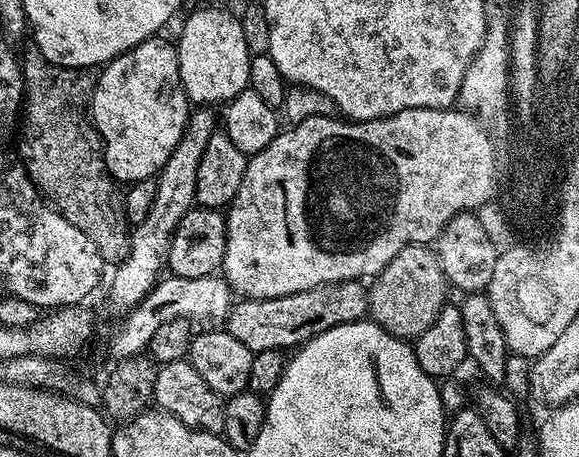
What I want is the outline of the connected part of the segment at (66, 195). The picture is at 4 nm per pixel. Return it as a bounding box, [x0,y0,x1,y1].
[16,45,131,264]

